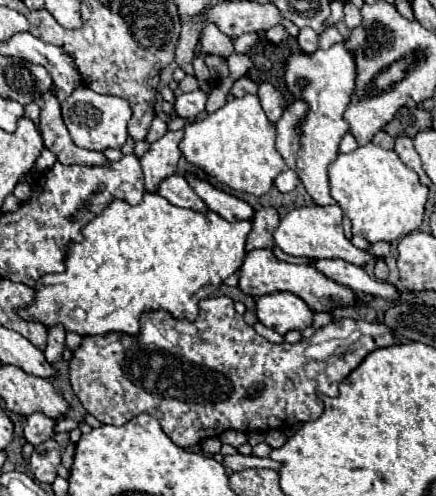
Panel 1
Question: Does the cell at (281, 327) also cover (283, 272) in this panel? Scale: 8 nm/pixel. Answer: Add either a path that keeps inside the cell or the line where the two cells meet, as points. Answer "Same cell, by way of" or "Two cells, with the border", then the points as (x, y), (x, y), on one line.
Two cells, with the border (254, 299), (270, 293), (287, 291), (301, 297), (310, 306), (310, 309), (313, 309), (315, 312)

